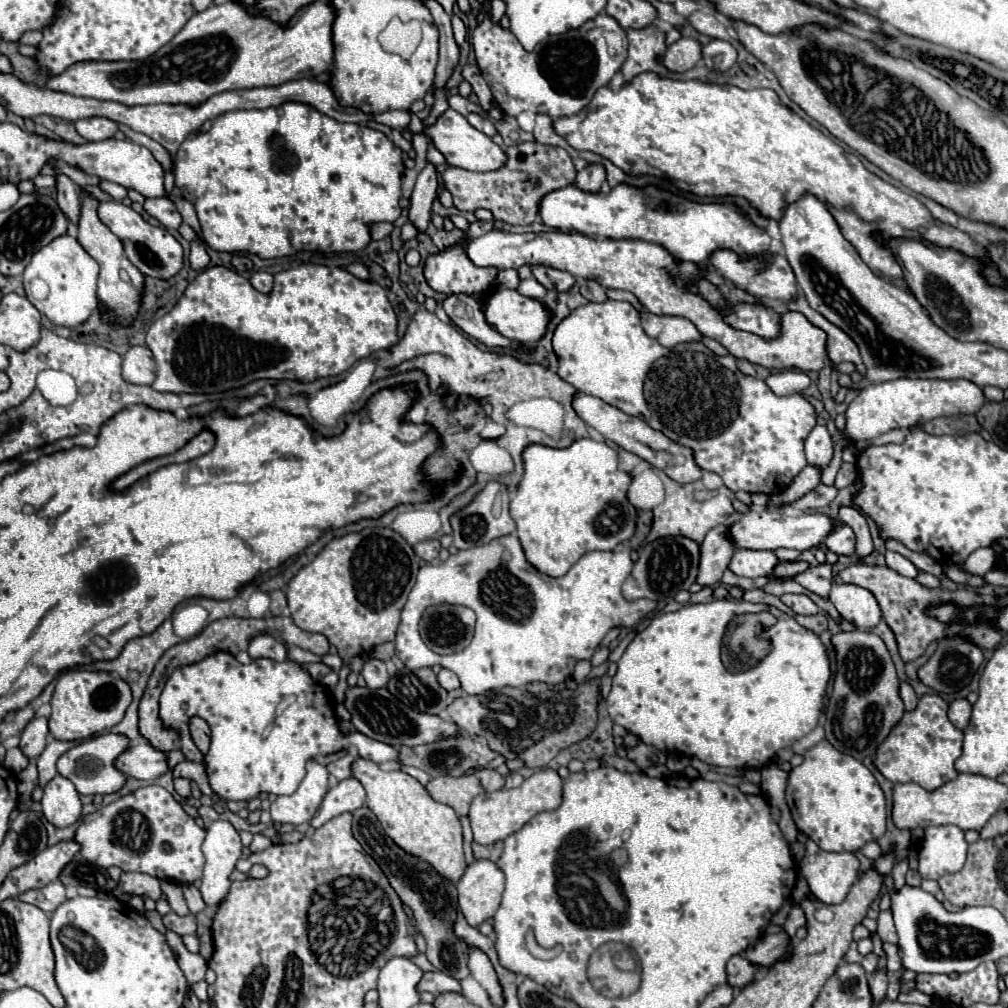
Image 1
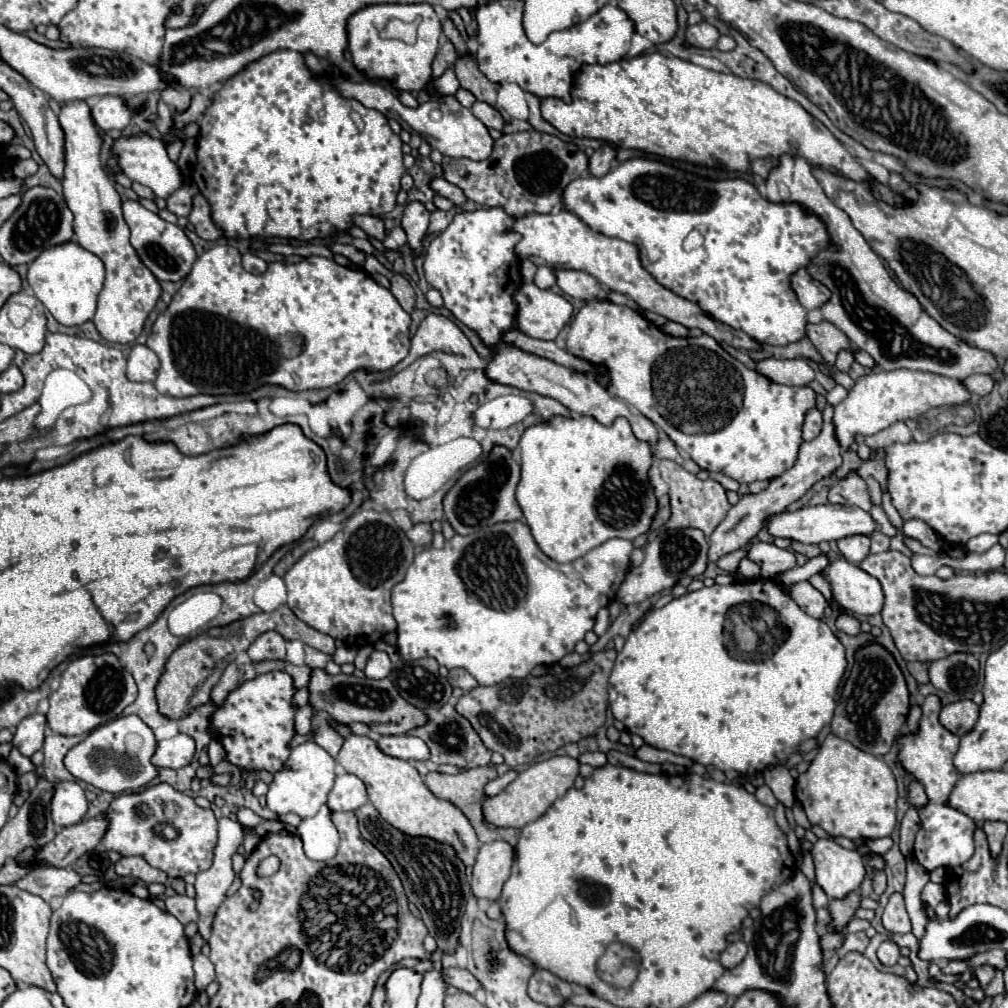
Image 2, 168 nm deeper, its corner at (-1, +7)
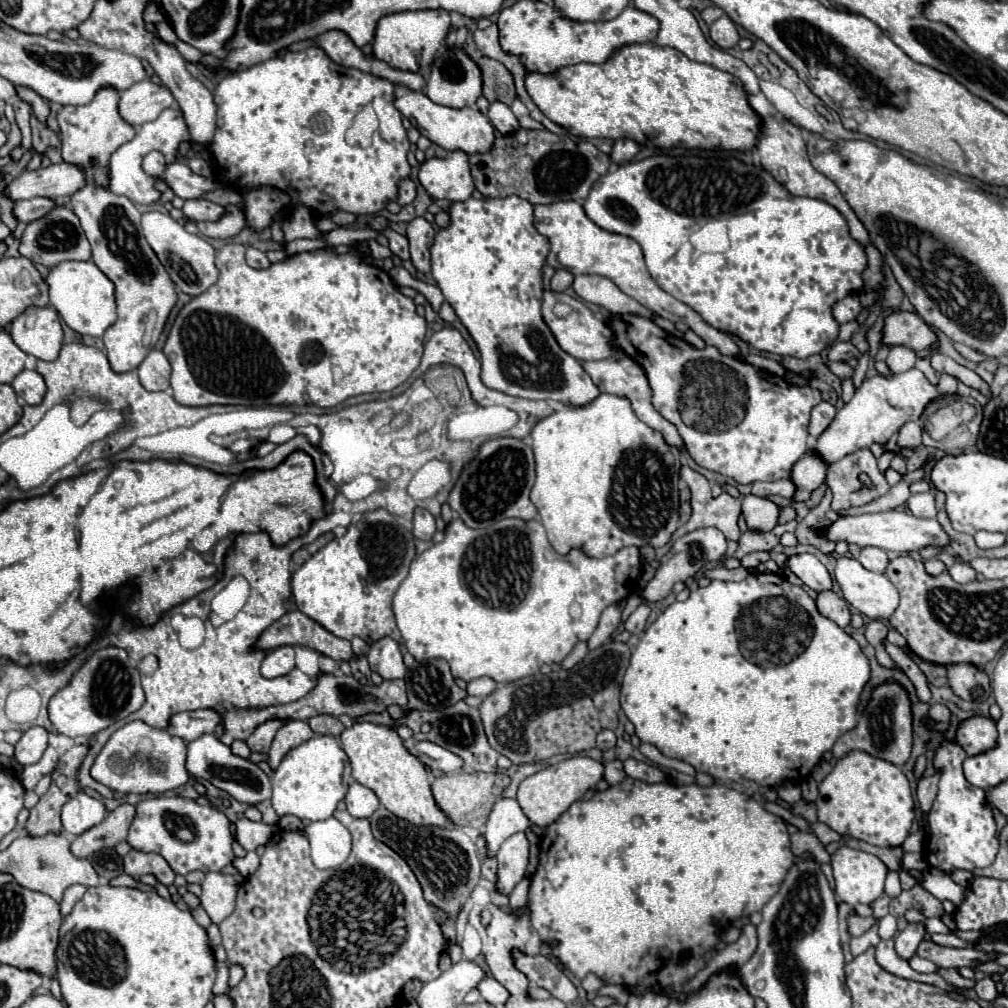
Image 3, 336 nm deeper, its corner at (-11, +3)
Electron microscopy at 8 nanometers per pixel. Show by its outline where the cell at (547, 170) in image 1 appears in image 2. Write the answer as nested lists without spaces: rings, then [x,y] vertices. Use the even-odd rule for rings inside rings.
[[[537,130],[503,134],[495,140],[489,160],[453,160],[443,158],[443,178],[463,190],[463,194],[487,208],[503,208],[509,216],[521,218],[527,214],[547,214],[561,202],[565,186],[587,172],[587,156],[571,142]]]

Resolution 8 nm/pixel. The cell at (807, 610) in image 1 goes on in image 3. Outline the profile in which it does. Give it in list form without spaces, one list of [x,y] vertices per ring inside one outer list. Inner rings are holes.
[[[819,592],[819,596],[817,596],[817,608],[819,608],[819,612],[823,616],[827,616],[829,620],[833,620],[841,628],[847,628],[849,622],[851,622],[851,612],[849,612],[847,600],[843,600],[841,596],[837,596],[835,592]]]

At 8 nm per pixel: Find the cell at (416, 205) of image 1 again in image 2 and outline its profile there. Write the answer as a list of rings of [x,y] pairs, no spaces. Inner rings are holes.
[[[409,202],[403,212],[403,230],[407,232],[407,242],[413,252],[421,252],[421,240],[429,226],[429,212],[421,202]]]

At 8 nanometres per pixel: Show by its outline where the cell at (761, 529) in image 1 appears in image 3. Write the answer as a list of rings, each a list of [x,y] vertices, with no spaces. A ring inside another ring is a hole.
[[[891,510],[891,512],[879,512],[879,514],[861,514],[861,516],[845,516],[845,518],[839,518],[825,534],[833,542],[845,540],[845,542],[857,544],[861,548],[877,546],[877,548],[893,550],[893,552],[919,552],[927,546],[935,546],[939,550],[945,550],[951,544],[949,534],[943,530],[943,526],[937,522],[937,518],[931,518],[931,520],[917,518],[917,516],[907,514],[903,510]]]

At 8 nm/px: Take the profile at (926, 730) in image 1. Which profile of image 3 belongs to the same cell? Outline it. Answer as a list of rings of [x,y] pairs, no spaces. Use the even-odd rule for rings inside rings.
[[[945,742],[937,748],[933,764],[937,770],[941,770],[941,778],[939,778],[939,794],[933,802],[933,808],[927,816],[929,822],[929,840],[925,844],[925,860],[929,862],[929,866],[941,870],[941,872],[953,872],[953,870],[967,870],[971,868],[971,872],[975,868],[985,868],[989,866],[999,850],[999,838],[997,838],[997,824],[993,818],[993,808],[991,804],[985,800],[985,790],[971,786],[965,776],[963,776],[963,768],[961,762],[967,758],[967,754],[963,752],[963,748],[959,748],[959,744],[955,742]]]

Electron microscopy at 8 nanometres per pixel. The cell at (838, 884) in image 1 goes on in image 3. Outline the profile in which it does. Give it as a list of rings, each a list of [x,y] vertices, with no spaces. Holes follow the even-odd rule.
[[[839,848],[831,856],[835,894],[847,904],[871,904],[883,894],[887,866],[873,854]]]

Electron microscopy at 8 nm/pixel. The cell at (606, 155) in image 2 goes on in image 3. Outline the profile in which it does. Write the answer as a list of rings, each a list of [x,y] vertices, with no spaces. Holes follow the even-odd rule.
[[[623,138],[623,140],[617,140],[617,142],[615,142],[613,152],[611,152],[611,160],[613,160],[615,164],[625,164],[625,162],[629,162],[635,154],[637,154],[637,142],[631,140],[631,138]]]

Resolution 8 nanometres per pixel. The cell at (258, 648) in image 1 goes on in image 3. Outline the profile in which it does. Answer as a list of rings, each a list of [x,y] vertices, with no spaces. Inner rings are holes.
[[[279,646],[271,650],[263,664],[261,664],[261,676],[265,678],[279,678],[289,674],[295,668],[295,650],[293,646]]]

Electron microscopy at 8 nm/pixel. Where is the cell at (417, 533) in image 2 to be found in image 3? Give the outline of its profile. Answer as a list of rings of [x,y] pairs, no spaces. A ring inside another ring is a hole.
[[[415,508],[415,516],[413,516],[413,536],[419,538],[419,540],[429,542],[433,534],[435,534],[435,518],[431,516],[431,512],[425,510],[425,508]]]

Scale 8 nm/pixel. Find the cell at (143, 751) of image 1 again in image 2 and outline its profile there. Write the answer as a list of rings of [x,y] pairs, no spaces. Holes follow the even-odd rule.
[[[177,734],[169,740],[157,740],[151,764],[157,768],[181,768],[193,760],[195,742],[185,734]]]

